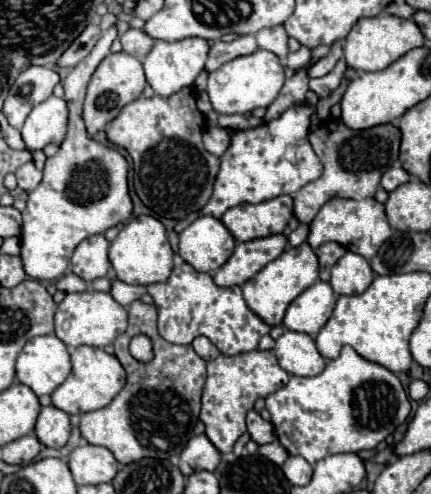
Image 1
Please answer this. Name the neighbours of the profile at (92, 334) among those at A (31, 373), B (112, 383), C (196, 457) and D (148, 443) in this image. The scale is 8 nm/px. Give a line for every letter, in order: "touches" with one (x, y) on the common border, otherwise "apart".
A: touches (58, 337)
B: touches (92, 346)
C: apart
D: touches (125, 328)

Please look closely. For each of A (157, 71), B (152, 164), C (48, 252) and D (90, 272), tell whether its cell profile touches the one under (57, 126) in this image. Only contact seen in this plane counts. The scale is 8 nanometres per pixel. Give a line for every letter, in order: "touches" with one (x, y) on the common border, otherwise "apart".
A: apart
B: apart
C: touches (67, 120)
D: apart

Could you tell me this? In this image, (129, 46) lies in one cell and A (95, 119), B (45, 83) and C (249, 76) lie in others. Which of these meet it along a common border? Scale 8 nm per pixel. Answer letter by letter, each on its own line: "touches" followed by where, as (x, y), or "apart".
A: touches (132, 55)
B: apart
C: apart

